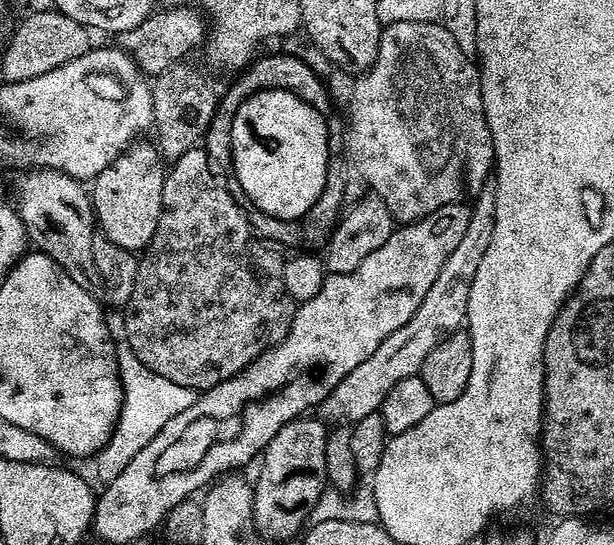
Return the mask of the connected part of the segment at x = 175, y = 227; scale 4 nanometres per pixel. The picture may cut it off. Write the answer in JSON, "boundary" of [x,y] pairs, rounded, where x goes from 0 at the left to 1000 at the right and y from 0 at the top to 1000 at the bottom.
{"boundary":[[[327,268],[305,275],[274,303],[259,415],[228,472],[213,547],[200,565],[200,624],[220,642],[220,657],[252,686],[279,694],[285,708],[305,708],[322,723],[388,690],[433,642],[461,628],[474,606],[480,571],[480,552],[461,517],[461,470],[420,439],[399,398],[399,382],[383,372],[352,321]]]}

